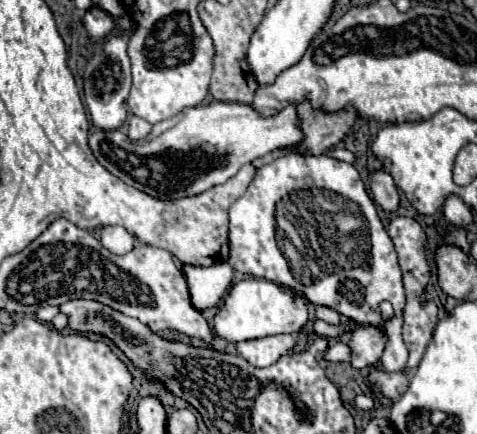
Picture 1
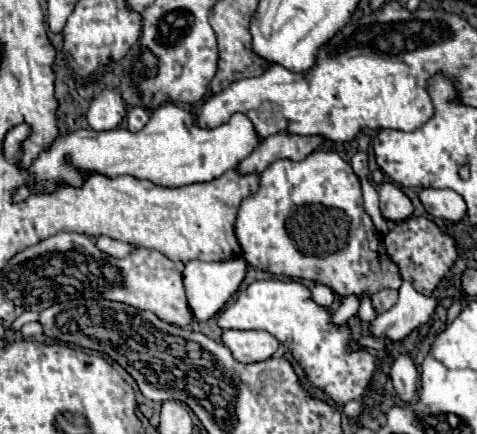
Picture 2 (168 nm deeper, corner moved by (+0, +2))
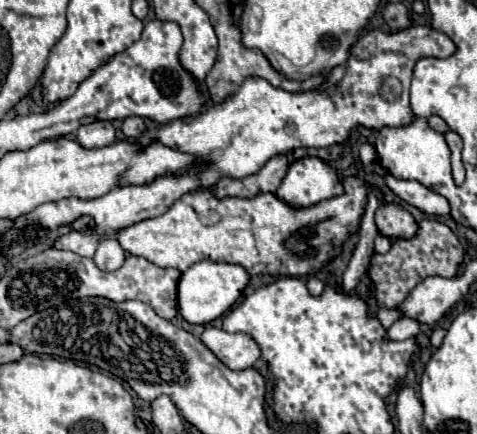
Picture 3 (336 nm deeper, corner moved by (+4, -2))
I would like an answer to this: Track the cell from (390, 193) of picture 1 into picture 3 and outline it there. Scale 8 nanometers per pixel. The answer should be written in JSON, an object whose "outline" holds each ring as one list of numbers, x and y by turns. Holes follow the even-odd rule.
{"outline":[[382,201,376,211,378,231,386,237,414,237,418,225,414,217,398,203]]}

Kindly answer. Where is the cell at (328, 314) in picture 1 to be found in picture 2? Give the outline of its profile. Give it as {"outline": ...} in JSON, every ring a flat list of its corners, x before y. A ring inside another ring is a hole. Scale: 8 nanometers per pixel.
{"outline":[[316,283,314,289,312,289,312,299,314,299,318,305,322,305,322,307,330,307,332,301,334,301,334,293,332,293,332,289,328,289,328,285]]}

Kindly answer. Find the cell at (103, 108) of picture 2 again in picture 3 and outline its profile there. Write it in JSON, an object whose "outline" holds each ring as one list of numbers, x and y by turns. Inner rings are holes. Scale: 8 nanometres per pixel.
{"outline":[[92,121,88,125,82,125,78,129,76,141,80,141,80,145,92,149,92,147,104,147,114,143,114,127,112,121]]}

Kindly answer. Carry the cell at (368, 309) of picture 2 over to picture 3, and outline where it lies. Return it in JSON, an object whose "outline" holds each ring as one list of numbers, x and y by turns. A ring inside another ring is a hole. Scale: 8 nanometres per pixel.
{"outline":[[378,309,376,317,378,317,378,321,382,323,382,327,388,329,394,321,400,319,400,313,396,313,396,309]]}

